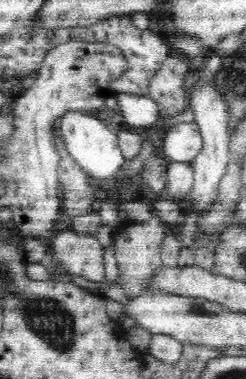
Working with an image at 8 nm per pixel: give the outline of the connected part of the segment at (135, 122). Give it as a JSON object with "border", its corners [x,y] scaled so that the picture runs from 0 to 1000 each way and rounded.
{"border":[[[467,245],[467,259],[504,325],[528,340],[557,346],[602,343],[654,311],[642,277],[602,251],[537,245]]]}

